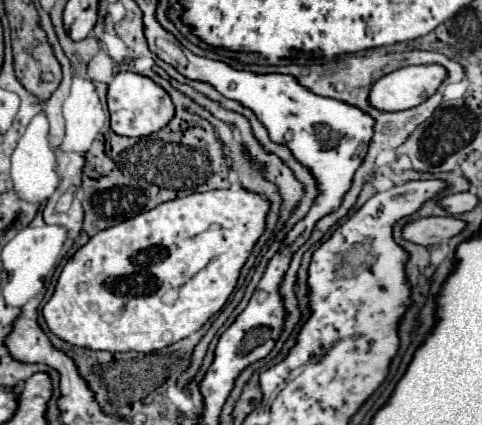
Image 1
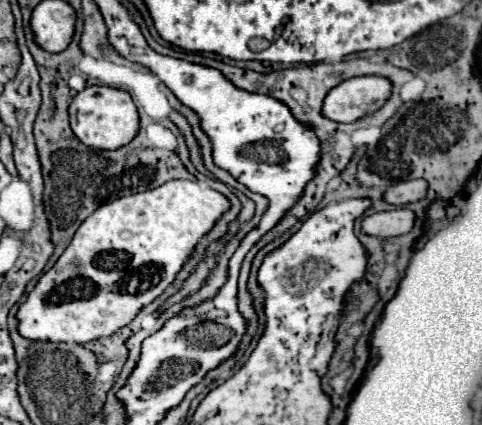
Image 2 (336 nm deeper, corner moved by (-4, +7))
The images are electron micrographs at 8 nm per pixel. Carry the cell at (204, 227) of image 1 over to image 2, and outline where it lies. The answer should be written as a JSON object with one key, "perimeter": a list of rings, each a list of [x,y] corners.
{"perimeter":[[[166,181],[164,185],[114,199],[100,205],[74,233],[70,245],[60,255],[56,265],[46,271],[34,291],[30,291],[26,303],[20,305],[18,333],[32,341],[52,341],[52,343],[88,343],[98,337],[112,335],[120,327],[132,323],[136,313],[154,301],[168,285],[174,281],[176,271],[182,269],[184,261],[190,257],[194,245],[204,233],[208,233],[218,217],[230,207],[228,199],[196,181]]]}

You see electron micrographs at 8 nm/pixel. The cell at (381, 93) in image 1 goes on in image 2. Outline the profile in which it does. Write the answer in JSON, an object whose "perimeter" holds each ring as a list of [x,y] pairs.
{"perimeter":[[[354,77],[354,79],[342,81],[340,85],[332,87],[326,93],[324,103],[322,103],[322,115],[336,123],[354,123],[366,113],[380,109],[380,105],[384,105],[384,101],[388,99],[390,87],[392,87],[390,81],[384,77]]]}

